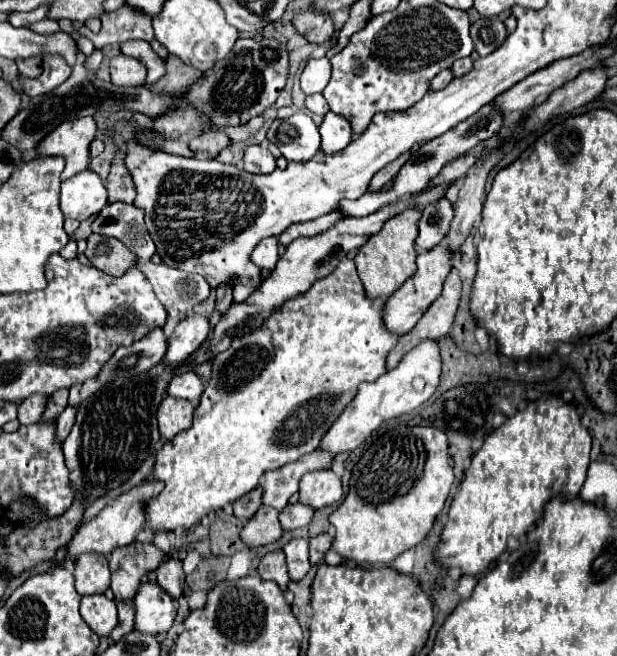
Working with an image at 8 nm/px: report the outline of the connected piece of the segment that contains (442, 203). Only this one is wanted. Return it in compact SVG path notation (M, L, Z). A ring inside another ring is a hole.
M446 198L426 206L422 210L422 218L418 224L420 232L416 238L416 246L422 250L430 250L436 244L440 244L448 234L452 218L454 218L454 206Z

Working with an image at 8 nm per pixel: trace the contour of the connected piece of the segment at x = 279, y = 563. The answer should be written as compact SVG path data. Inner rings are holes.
M270 552L262 558L260 566L258 566L258 574L262 580L272 580L276 582L282 590L288 588L288 568L286 568L286 558L284 552Z

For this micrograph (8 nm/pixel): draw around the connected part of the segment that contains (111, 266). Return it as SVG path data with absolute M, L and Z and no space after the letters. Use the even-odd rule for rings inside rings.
M90 234L86 256L92 266L110 276L122 276L136 262L136 256L120 240L102 234Z

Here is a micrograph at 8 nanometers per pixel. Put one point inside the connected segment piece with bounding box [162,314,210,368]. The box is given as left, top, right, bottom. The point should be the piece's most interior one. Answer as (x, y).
(190, 333)

